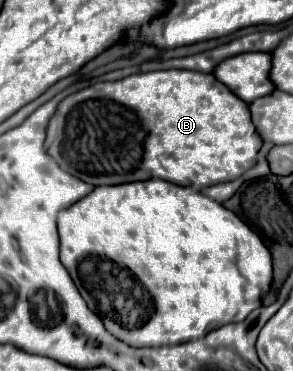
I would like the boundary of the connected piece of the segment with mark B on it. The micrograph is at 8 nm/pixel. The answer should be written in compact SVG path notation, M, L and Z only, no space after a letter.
M161 70L133 74L117 82L97 82L67 96L49 122L45 146L63 170L93 186L161 178L203 190L219 182L231 182L251 170L257 164L263 140L253 128L253 120L249 120L249 104L215 80L213 74Z

